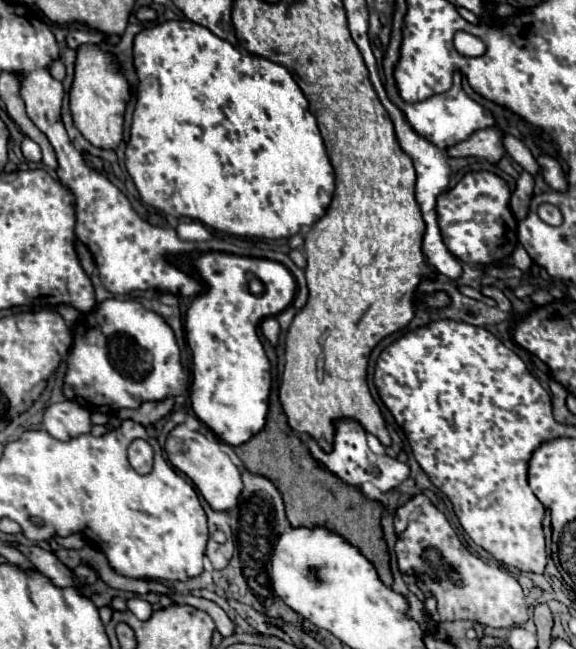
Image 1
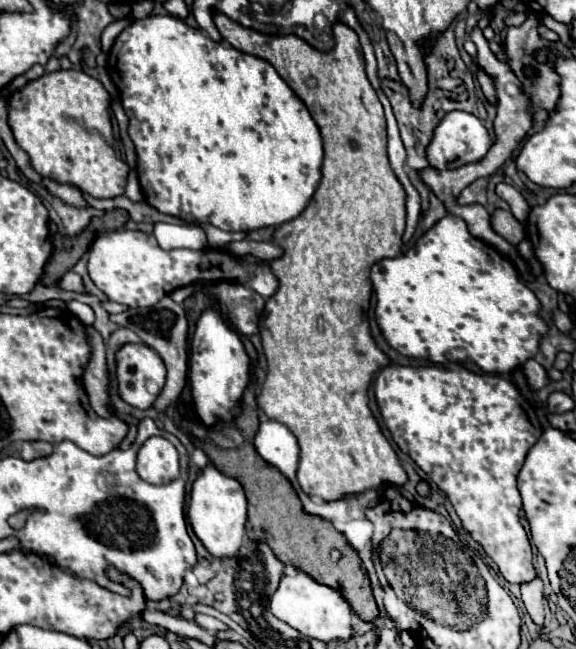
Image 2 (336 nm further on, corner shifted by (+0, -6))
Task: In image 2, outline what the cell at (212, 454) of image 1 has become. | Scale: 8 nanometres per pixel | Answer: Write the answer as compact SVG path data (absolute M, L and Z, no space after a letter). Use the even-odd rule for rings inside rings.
M207 463L191 489L191 501L189 501L189 523L195 531L195 535L203 541L207 551L217 557L231 557L245 539L245 521L247 521L247 499L241 483L233 477L227 477L221 473L213 463Z

